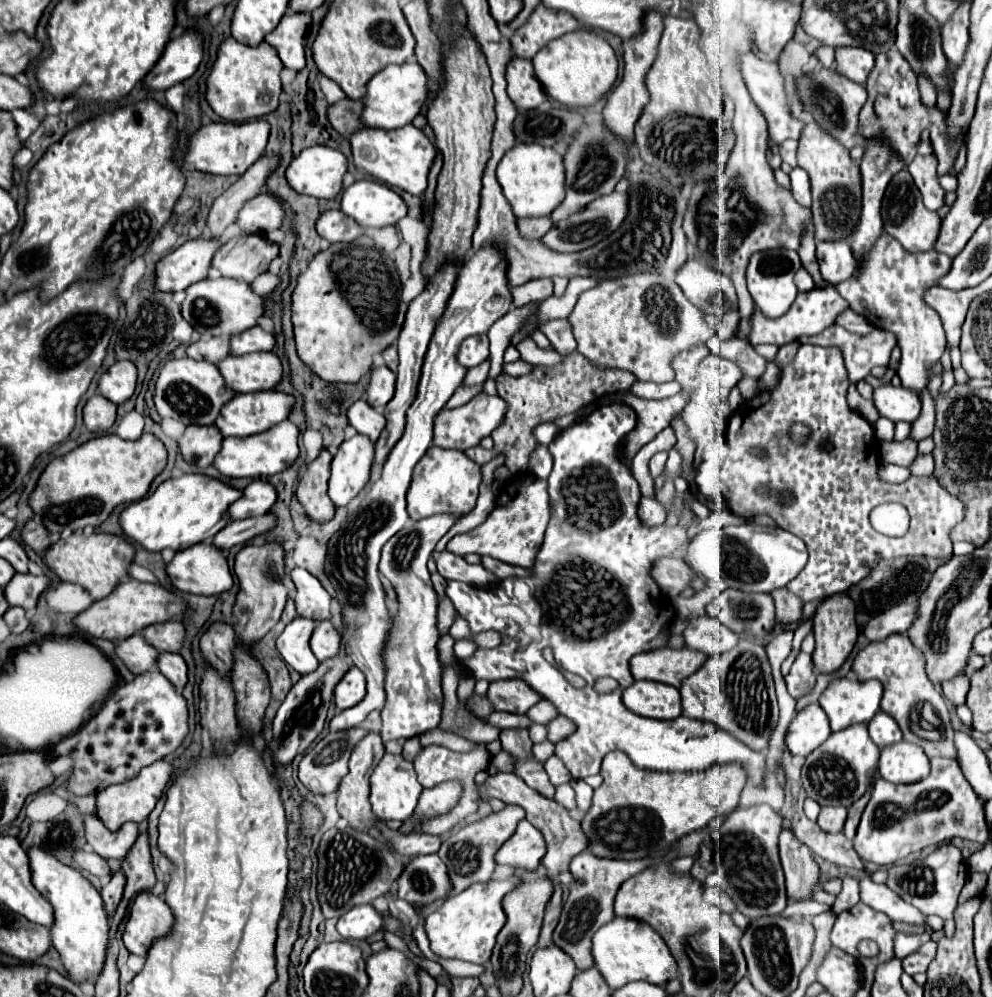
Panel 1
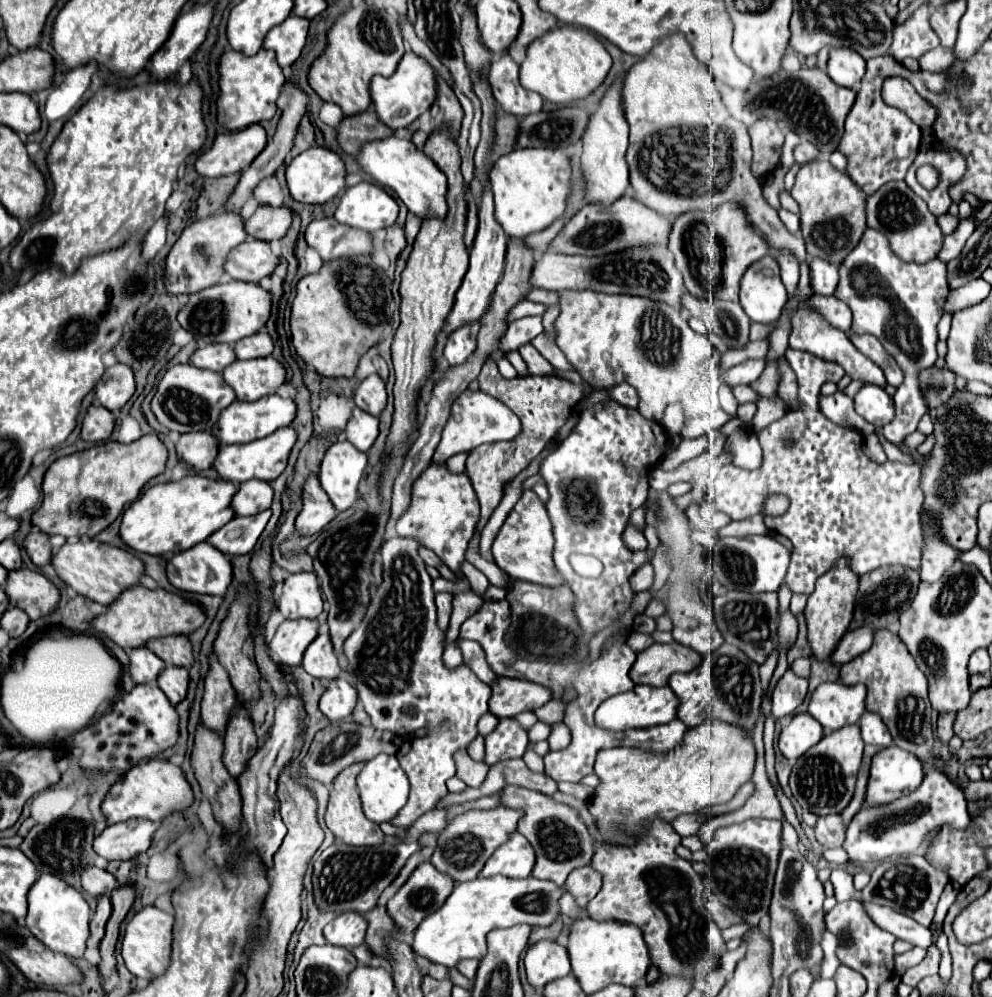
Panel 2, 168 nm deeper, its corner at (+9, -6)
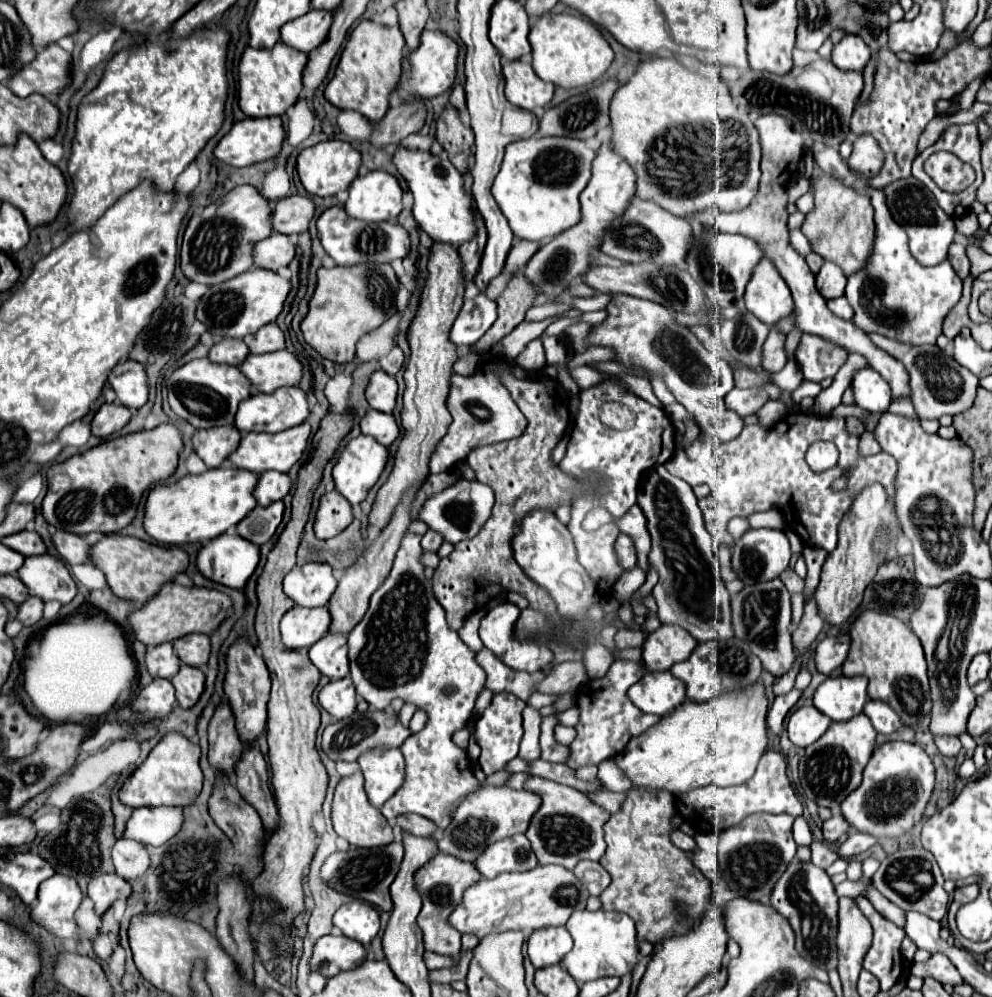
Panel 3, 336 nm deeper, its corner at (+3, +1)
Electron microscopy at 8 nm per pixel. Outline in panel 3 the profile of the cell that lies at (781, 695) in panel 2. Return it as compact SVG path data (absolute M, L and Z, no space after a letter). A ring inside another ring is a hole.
M793 689L791 693L783 695L783 697L777 697L767 713L767 727L773 735L779 735L781 733L781 727L783 727L783 719L785 715L789 713L789 709L797 703L797 699L801 697L801 693L797 689Z

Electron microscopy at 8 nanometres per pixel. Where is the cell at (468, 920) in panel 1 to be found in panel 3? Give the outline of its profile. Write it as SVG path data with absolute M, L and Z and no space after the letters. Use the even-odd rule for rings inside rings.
M537 865L531 871L525 873L503 873L495 879L481 879L473 887L469 887L463 895L463 901L459 907L451 913L449 923L461 931L461 933L473 933L479 939L483 939L489 933L501 933L501 931L523 931L523 935L529 935L531 931L545 927L545 925L565 925L569 915L579 909L585 909L587 905L587 889L579 879L573 875L573 871L559 867L559 865Z

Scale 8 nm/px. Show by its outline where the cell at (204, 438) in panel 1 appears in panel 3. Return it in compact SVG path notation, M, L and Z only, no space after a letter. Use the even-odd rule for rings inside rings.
M215 427L211 431L197 431L193 445L197 455L207 463L207 467L223 465L229 455L239 447L241 433L235 427Z

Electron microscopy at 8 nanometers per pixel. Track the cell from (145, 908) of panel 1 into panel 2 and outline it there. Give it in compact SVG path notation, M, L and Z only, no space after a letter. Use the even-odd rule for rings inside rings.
M145 906L137 914L133 914L133 918L125 926L121 942L121 956L131 974L135 974L137 978L151 980L165 972L171 954L171 926L173 926L173 916L155 906Z

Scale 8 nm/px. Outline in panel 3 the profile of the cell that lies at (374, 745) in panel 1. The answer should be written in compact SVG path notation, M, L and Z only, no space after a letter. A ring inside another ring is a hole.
M361 771L349 777L343 777L339 781L333 797L333 827L335 827L335 833L345 841L349 841L353 847L363 847L363 849L385 847L393 841L391 825L387 823L387 819L383 819L381 811L377 807L371 807L371 803L367 801Z

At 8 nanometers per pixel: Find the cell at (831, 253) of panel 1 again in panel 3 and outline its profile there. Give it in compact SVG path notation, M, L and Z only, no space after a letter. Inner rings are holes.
M827 261L821 267L821 271L815 275L815 281L817 281L817 291L823 295L823 299L837 299L845 291L847 277L837 265Z

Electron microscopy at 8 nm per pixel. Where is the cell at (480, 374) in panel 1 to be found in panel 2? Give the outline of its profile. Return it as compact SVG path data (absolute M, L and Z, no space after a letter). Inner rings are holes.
M529 316L529 318L515 320L515 322L509 324L507 332L499 340L499 352L507 354L511 350L519 350L519 346L531 342L541 332L543 332L543 322L541 322L539 316Z

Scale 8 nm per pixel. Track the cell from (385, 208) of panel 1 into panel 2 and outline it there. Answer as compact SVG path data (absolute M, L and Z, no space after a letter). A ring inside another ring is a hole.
M359 182L343 192L335 210L335 220L351 228L375 232L395 224L399 214L397 202L377 184Z

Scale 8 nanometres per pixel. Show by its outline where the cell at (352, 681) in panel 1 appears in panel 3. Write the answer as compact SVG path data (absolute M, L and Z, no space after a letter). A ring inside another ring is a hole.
M349 677L327 683L319 691L319 705L335 719L349 717L357 705L357 693Z

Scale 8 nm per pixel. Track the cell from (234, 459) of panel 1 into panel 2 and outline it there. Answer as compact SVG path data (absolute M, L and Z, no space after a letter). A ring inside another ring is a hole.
M279 428L271 436L265 436L261 440L253 440L249 444L219 446L219 454L217 454L215 462L213 462L213 468L217 470L217 474L223 480L237 482L237 484L253 480L253 478L271 482L271 480L279 478L279 474L285 470L287 458L289 458L289 452L291 452L295 440L297 440L297 434L295 434L293 428Z

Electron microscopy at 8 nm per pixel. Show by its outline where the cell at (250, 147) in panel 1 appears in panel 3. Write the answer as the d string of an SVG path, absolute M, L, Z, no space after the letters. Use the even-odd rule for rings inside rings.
M281 117L243 119L219 141L215 157L233 167L247 167L279 155L285 139Z

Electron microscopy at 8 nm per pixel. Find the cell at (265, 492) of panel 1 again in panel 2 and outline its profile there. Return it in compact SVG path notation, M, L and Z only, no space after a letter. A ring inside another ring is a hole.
M249 480L239 486L237 494L233 496L231 508L237 516L253 516L271 508L273 502L273 488L261 480Z

